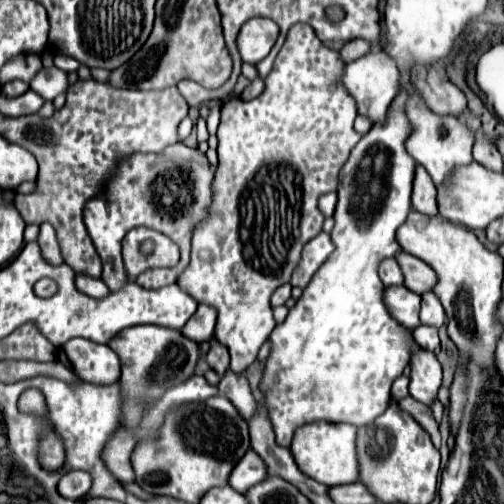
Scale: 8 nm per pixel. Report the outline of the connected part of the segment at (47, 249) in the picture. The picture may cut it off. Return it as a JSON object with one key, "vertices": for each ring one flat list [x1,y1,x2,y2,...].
{"vertices":[[50,223,40,225,38,245,40,245,42,257,44,257,46,263,50,263,50,265,60,265,60,263,64,263,64,261,62,261,62,255,60,255,58,241,56,241,56,233,54,233,54,229,52,229]]}

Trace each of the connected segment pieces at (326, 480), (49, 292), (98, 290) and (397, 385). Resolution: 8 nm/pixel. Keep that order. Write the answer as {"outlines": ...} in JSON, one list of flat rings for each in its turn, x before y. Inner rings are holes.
{"outlines":[[[328,421,308,423,296,429,290,443,292,457,300,471,310,479,316,479,328,487,354,483,358,481,358,463,356,463,356,427,352,425,334,425]],[[41,279,34,285,35,294,41,298,51,297,57,289,57,284,52,279]],[[78,275,76,277,76,287,82,293,86,293,86,295,90,295,94,299,104,299,110,293,102,279,92,279,92,277,86,277,86,275]],[[398,377,396,381,394,381,394,385,392,385,392,397,398,401,398,399,402,399,402,397,406,397,406,395,410,395,408,393,408,377]]]}

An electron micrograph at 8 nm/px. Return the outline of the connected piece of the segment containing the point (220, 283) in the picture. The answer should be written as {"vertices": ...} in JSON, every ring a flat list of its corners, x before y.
{"vertices":[[298,23,288,31,286,43,280,49,272,71,268,73,268,77,264,79,266,87,262,91,262,95,258,95,252,101,242,101,240,97,234,97,230,101,226,101,222,105,222,117,220,117,220,127,218,127,218,167,216,167,216,175,212,181,212,203,208,207,208,215,194,227,192,231,192,253,190,253,190,265,182,271,182,275,176,279,176,283,188,293,192,295,192,299,196,299,198,303,206,303,210,307,216,307,218,313,218,321,216,321,216,331,214,331,214,339,224,345,230,353,230,369,236,373,242,373,248,365,252,365,256,361,256,355,262,347,262,343,270,337,276,321,272,317,272,307,270,307,270,295,284,283,290,281,290,275,296,267,296,261,300,261,300,251,302,247,316,237,322,231,322,223,324,223,324,215,320,215,318,209,318,197,328,193,328,191,336,191,336,183,338,183,338,173,340,167,346,163,352,147,360,141,362,135,358,135,354,131,354,119,356,119,356,101,342,89,340,83,340,75,342,75,342,67,344,63,340,61,338,53,324,47,318,37,314,35,314,31,304,25]]}

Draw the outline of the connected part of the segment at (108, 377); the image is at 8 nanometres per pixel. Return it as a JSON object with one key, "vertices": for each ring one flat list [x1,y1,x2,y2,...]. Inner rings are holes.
{"vertices":[[70,339,60,351,66,355,68,367,82,381,110,385,120,377,120,359,108,345,96,345,86,339]]}

